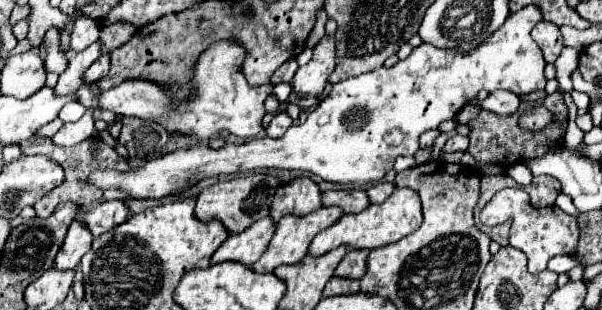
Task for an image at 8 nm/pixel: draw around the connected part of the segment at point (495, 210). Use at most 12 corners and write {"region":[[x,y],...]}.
{"region":[[522,188],[500,190],[482,224],[512,220],[510,246],[528,272],[572,254],[578,222],[560,208],[532,208]]}

